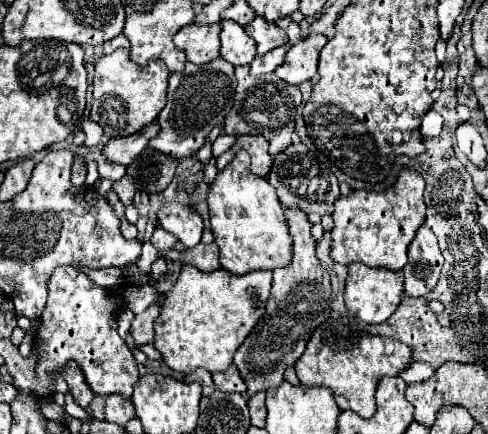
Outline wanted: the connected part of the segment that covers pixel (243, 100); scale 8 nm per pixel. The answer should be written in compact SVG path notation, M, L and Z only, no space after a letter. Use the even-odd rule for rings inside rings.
M248 65L236 69L236 101L230 113L224 119L226 135L262 135L270 141L270 155L282 153L292 143L294 133L294 113L302 103L302 93L296 85L284 83L274 73L252 77L248 73Z

